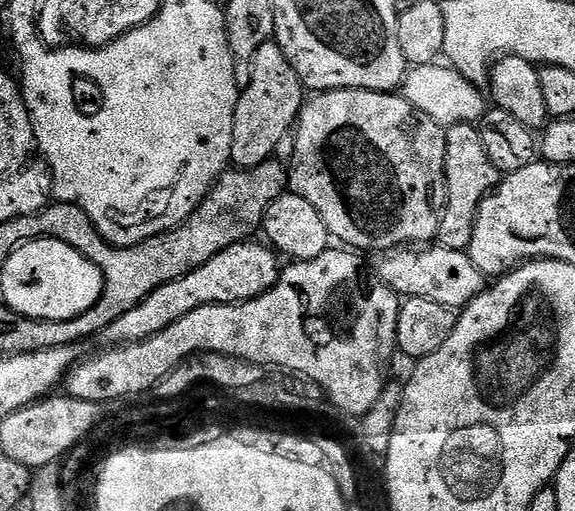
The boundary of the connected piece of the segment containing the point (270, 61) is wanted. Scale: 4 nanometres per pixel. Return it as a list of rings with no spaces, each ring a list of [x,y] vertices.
[[[273,39],[257,47],[257,55],[251,60],[251,74],[247,84],[242,86],[235,108],[231,165],[237,169],[252,169],[272,160],[276,144],[294,130],[304,104],[303,84],[297,79],[297,71],[293,71],[293,63],[285,59],[285,51],[281,51]]]

